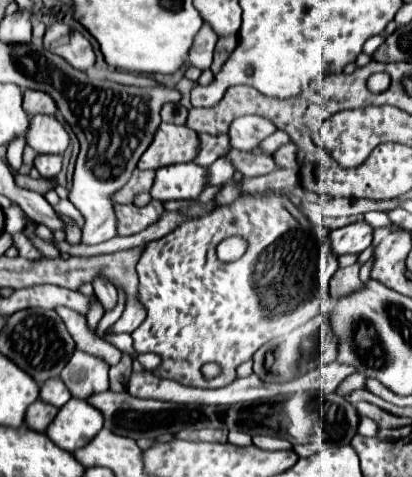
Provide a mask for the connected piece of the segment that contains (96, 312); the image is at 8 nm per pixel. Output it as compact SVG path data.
M94 301L91 303L91 309L87 313L87 323L89 323L89 329L91 331L97 331L97 325L104 315L104 309L99 303L99 301Z

